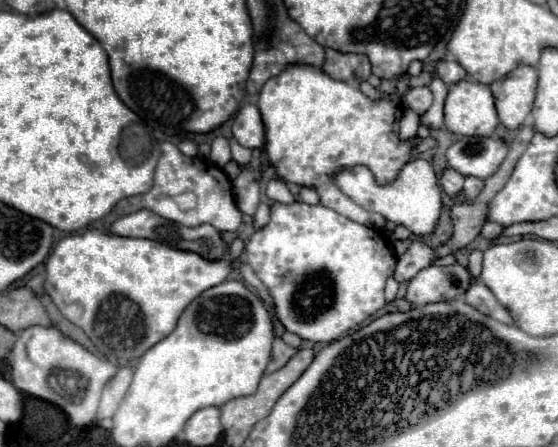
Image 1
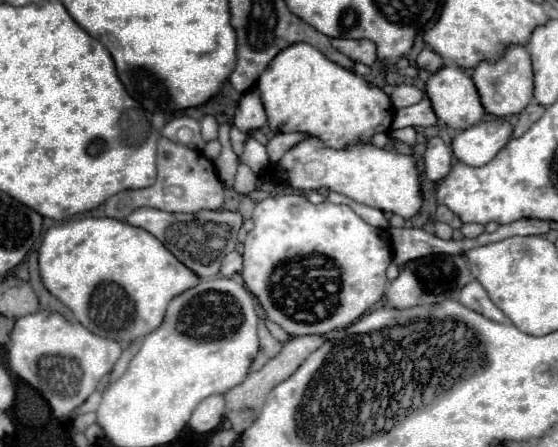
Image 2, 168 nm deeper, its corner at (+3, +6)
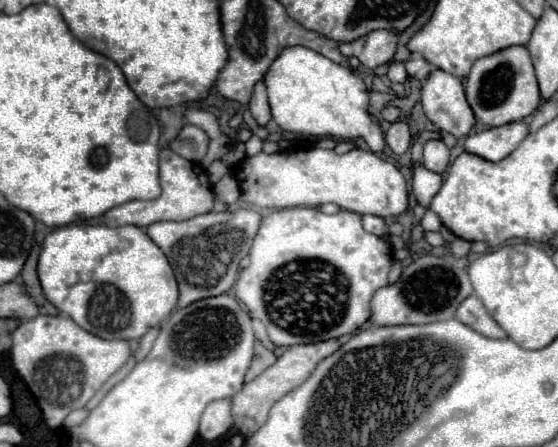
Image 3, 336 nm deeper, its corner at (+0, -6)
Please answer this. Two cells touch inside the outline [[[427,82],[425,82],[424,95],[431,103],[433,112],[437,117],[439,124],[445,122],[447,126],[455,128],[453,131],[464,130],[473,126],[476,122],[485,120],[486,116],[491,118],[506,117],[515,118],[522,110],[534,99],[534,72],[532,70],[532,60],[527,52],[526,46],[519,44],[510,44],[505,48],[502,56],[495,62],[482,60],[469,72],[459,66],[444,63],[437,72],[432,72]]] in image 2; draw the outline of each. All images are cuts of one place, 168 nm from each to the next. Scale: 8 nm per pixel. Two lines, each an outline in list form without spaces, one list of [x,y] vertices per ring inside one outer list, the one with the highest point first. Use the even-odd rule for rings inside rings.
[[[510,44],[495,62],[482,60],[470,70],[470,78],[477,88],[483,109],[491,118],[513,119],[534,99],[534,72],[526,46]]]
[[[444,63],[437,72],[432,72],[427,82],[425,82],[424,95],[431,103],[433,112],[437,117],[439,124],[445,122],[447,126],[455,128],[453,131],[464,130],[473,126],[476,122],[485,120],[487,113],[481,105],[481,100],[473,83],[473,79],[470,78],[469,72],[459,66],[450,65],[450,63]]]

